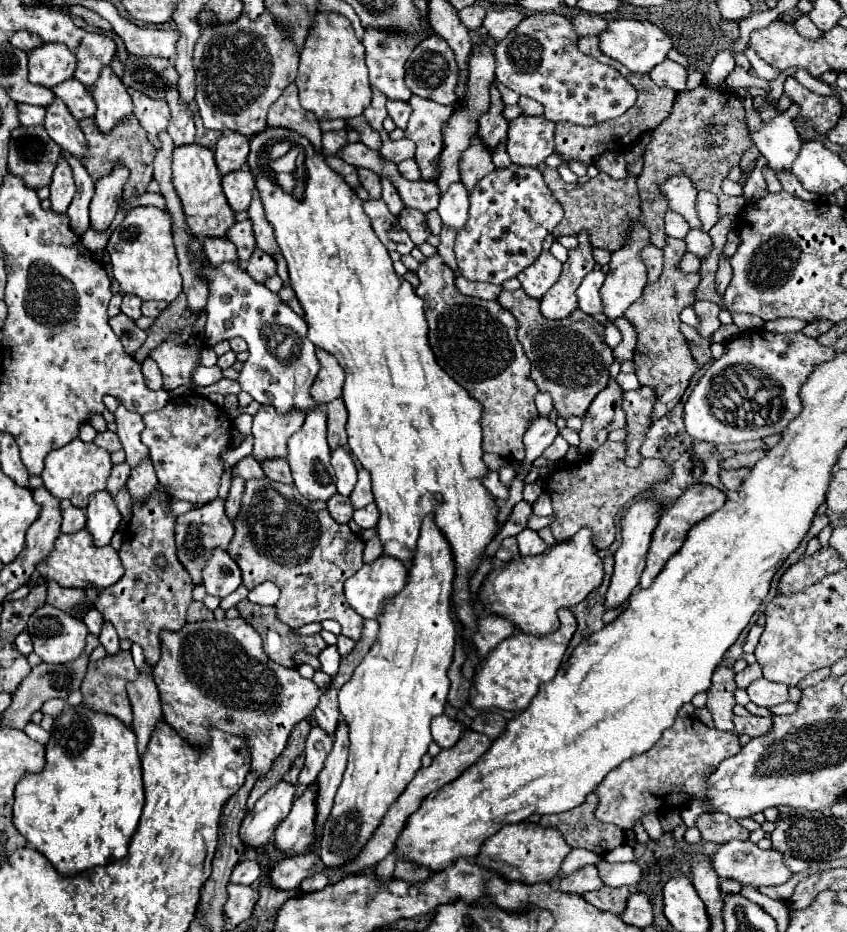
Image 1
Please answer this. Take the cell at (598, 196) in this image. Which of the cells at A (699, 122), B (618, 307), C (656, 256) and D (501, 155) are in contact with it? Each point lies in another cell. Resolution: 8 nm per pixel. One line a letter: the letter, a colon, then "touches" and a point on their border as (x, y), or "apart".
A: touches (639, 198)
B: touches (627, 236)
C: apart
D: apart

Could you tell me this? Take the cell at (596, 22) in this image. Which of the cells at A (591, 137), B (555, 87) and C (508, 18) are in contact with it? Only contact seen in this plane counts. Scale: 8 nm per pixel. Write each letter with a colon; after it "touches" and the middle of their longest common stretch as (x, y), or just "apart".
A: touches (587, 35)
B: touches (572, 28)
C: apart

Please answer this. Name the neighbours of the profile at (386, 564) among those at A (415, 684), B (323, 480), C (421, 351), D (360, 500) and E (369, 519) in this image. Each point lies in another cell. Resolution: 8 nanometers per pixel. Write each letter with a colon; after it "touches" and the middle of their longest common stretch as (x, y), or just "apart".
A: touches (394, 594)
B: apart
C: touches (395, 558)
D: apart
E: apart

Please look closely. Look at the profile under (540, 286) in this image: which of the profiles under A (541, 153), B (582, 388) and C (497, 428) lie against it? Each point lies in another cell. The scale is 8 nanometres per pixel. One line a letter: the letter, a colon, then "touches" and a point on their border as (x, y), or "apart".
A: apart
B: touches (528, 294)
C: apart

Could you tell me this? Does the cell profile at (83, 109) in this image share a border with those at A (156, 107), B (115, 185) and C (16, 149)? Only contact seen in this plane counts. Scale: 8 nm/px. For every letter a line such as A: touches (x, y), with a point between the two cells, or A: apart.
A: apart
B: apart
C: apart

